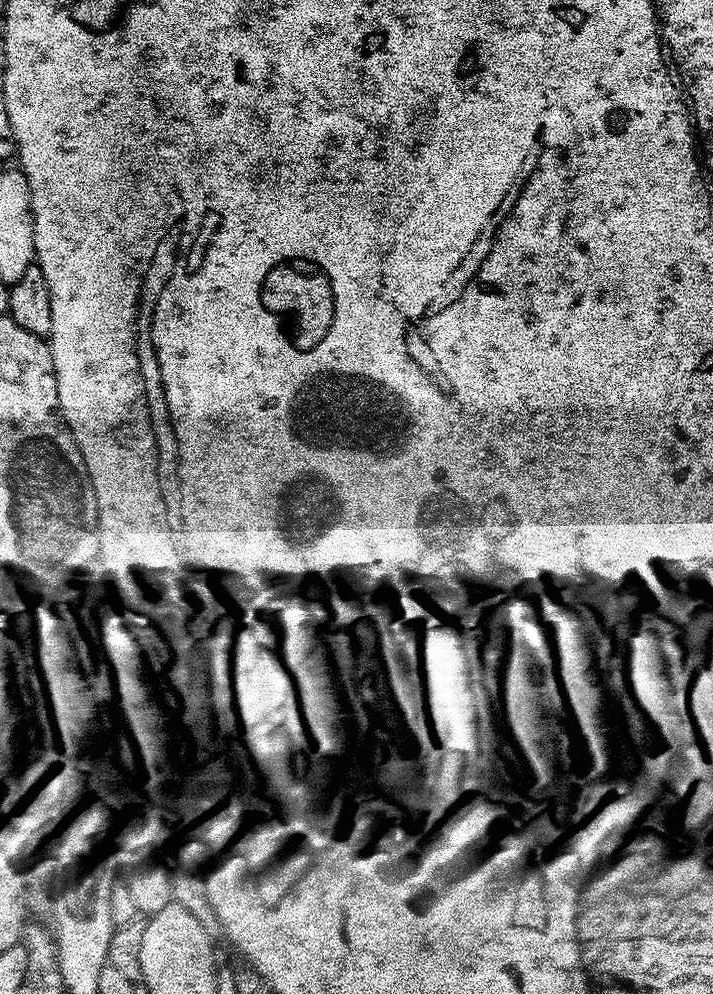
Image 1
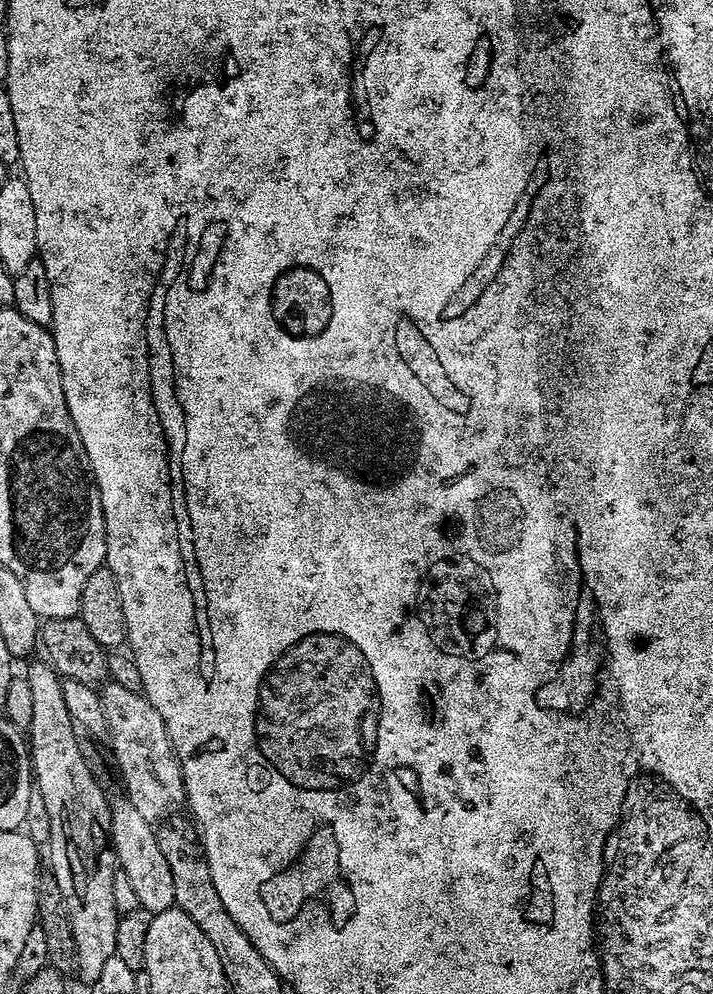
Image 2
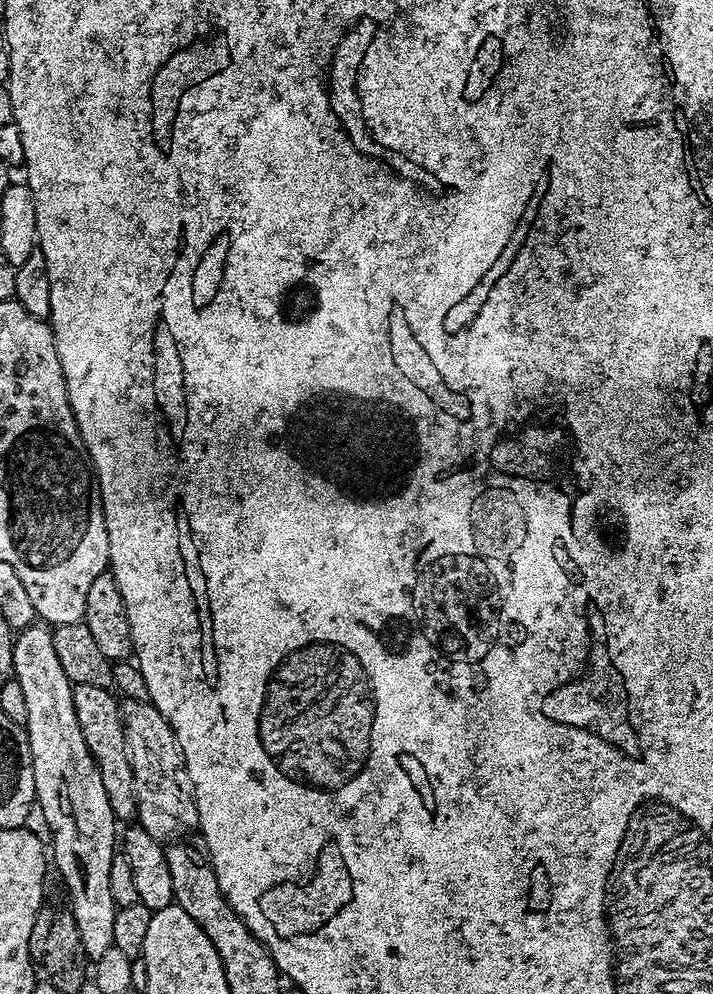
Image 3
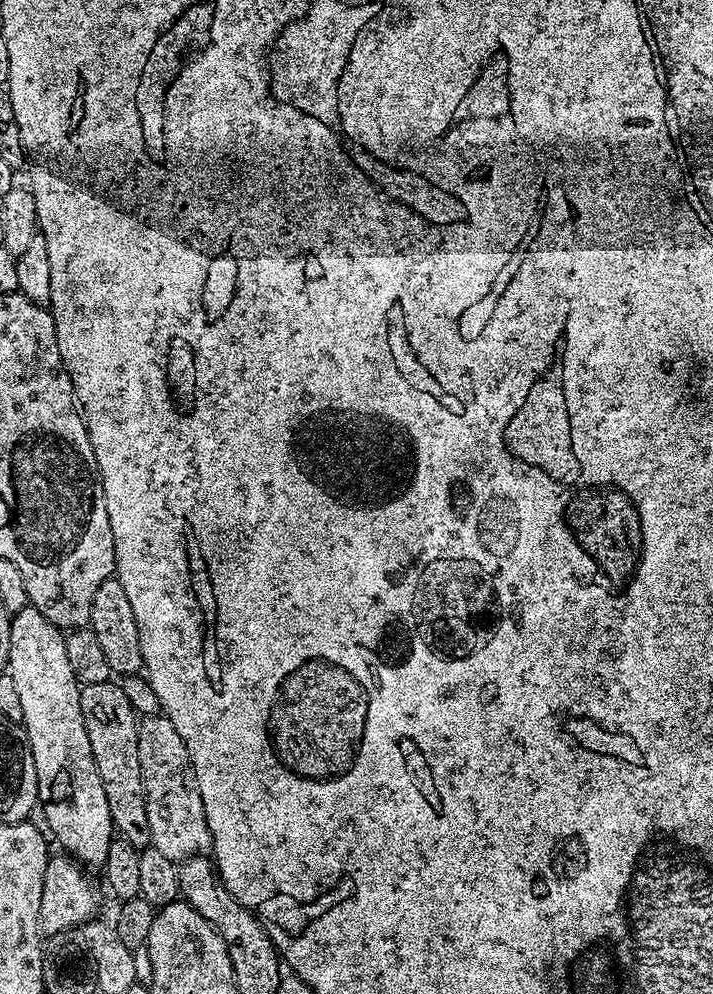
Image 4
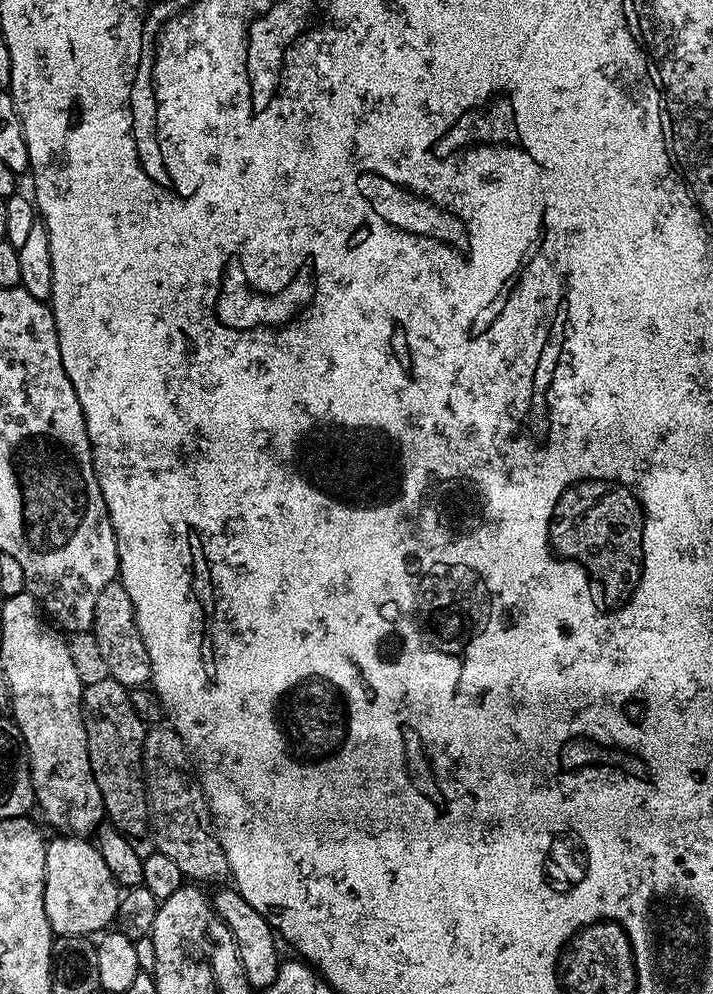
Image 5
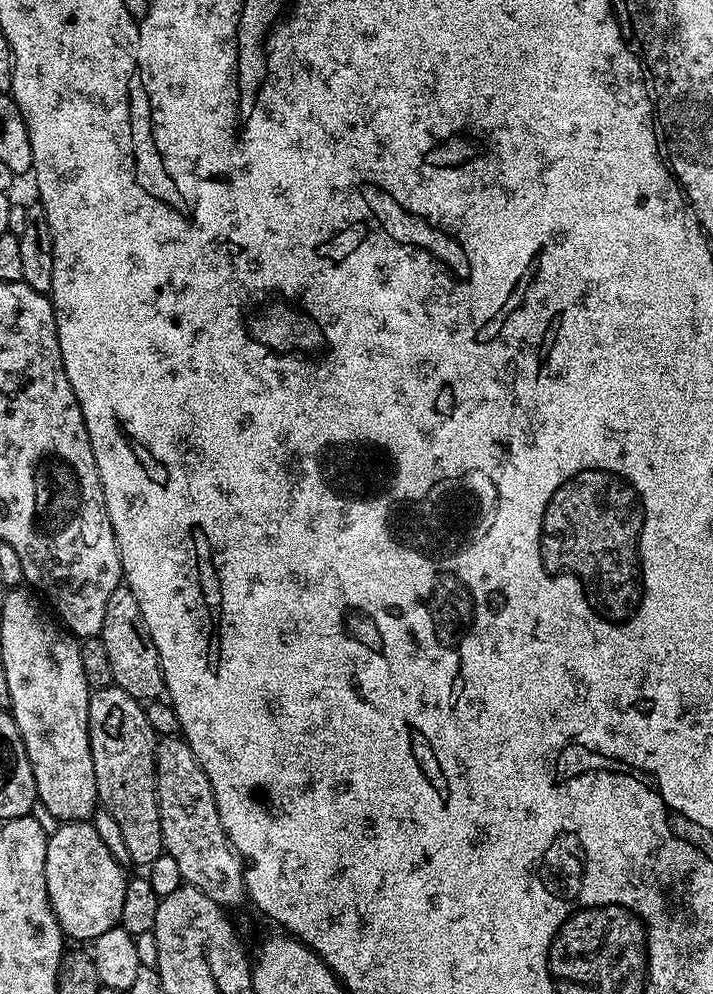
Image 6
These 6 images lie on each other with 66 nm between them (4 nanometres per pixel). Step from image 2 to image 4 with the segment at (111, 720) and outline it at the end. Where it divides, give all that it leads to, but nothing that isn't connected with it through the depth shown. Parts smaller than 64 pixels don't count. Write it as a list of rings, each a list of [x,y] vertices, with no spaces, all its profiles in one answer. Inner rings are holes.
[[[166,715],[145,716],[139,726],[138,762],[142,766],[146,818],[150,818],[151,847],[174,862],[205,855],[211,849],[212,835],[186,742]]]

